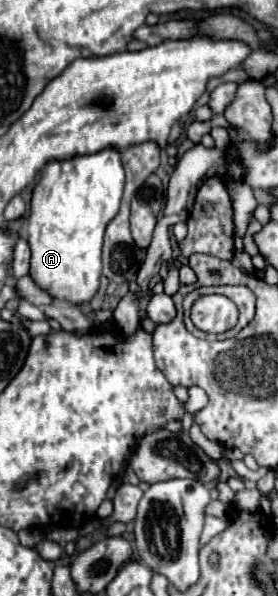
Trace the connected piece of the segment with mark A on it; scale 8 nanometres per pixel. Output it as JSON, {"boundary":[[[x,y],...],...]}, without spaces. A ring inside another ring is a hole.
{"boundary":[[[103,149],[95,155],[73,157],[67,161],[51,161],[41,171],[41,179],[33,189],[31,213],[27,217],[27,243],[31,247],[29,275],[57,301],[69,301],[73,305],[87,303],[99,291],[101,277],[101,245],[107,223],[117,215],[123,193],[125,171],[121,167],[117,149]]]}

